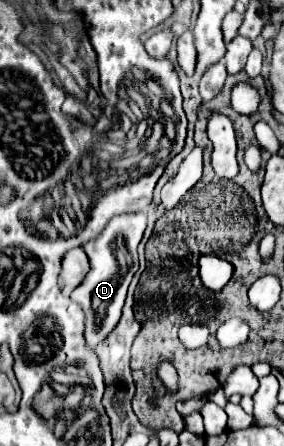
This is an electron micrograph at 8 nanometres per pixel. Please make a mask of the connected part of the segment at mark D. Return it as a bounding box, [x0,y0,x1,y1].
[71,212,147,348]

